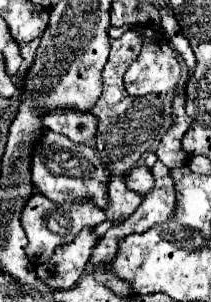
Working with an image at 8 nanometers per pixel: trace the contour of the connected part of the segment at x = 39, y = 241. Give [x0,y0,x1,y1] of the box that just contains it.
[21,190,105,264]

